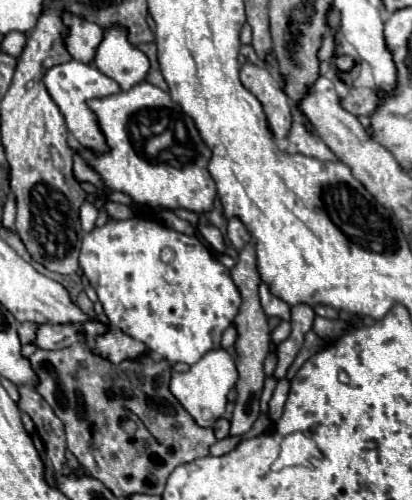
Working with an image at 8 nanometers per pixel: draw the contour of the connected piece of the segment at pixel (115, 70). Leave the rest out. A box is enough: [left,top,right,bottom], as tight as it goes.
[93,25,149,91]

